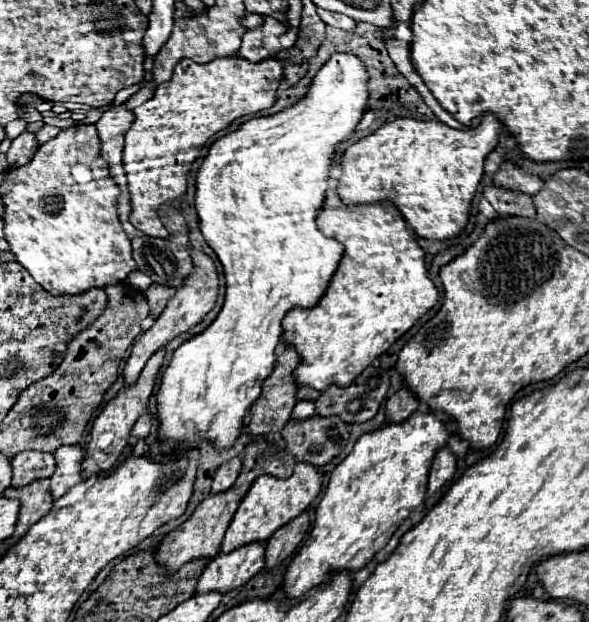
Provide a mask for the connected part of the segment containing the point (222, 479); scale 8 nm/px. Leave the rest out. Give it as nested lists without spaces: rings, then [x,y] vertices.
[[[231,458],[227,462],[223,462],[215,474],[213,474],[213,484],[211,484],[211,492],[223,492],[227,490],[229,486],[233,486],[237,474],[241,470],[241,458]]]

